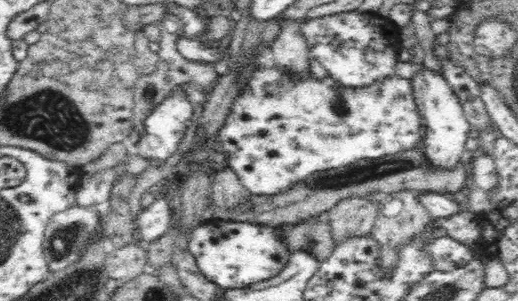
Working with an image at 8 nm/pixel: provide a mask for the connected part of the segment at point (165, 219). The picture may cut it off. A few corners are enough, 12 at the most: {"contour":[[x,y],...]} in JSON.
{"contour":[[167,197],[156,198],[134,222],[141,241],[162,237],[171,227]]}

